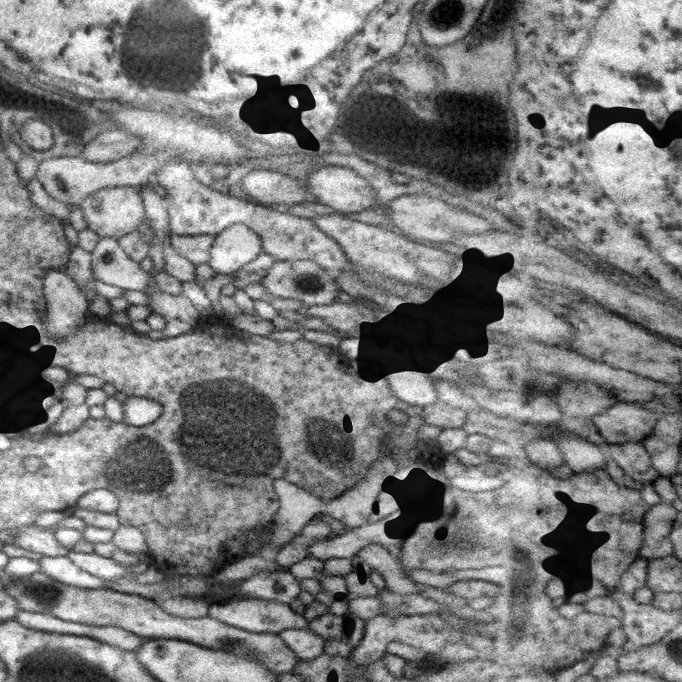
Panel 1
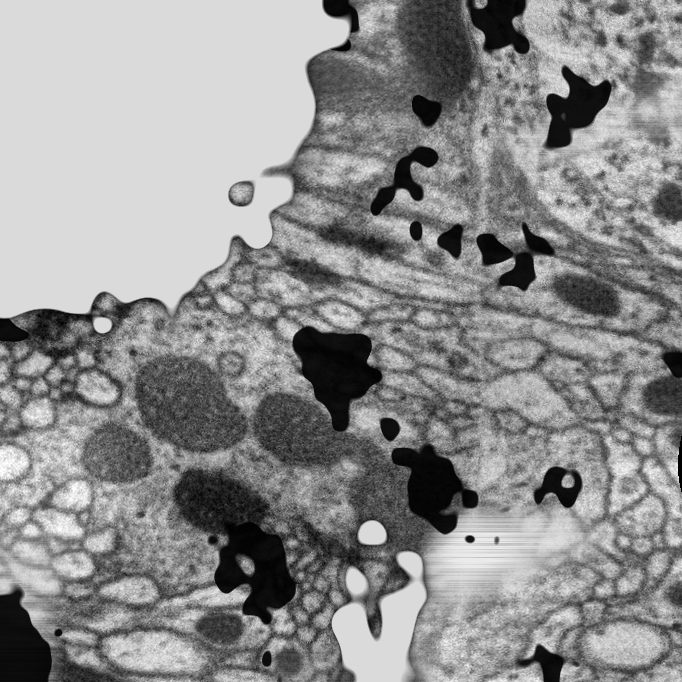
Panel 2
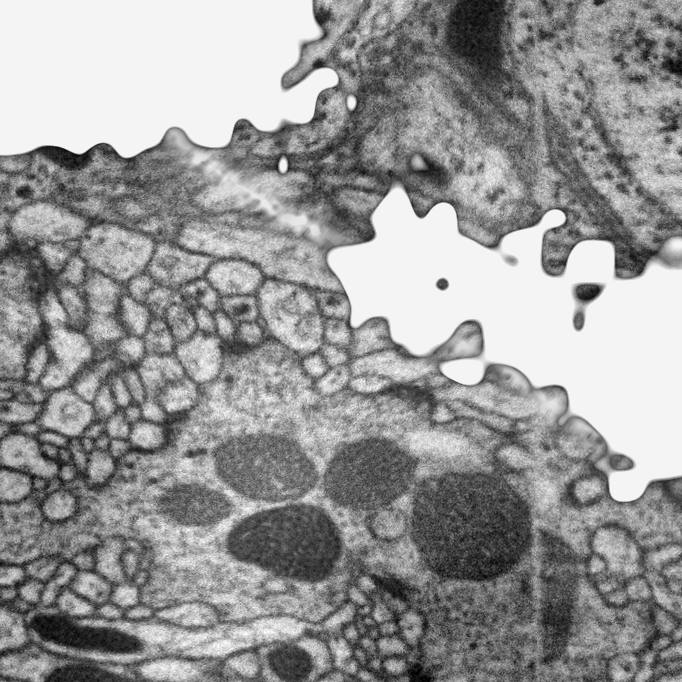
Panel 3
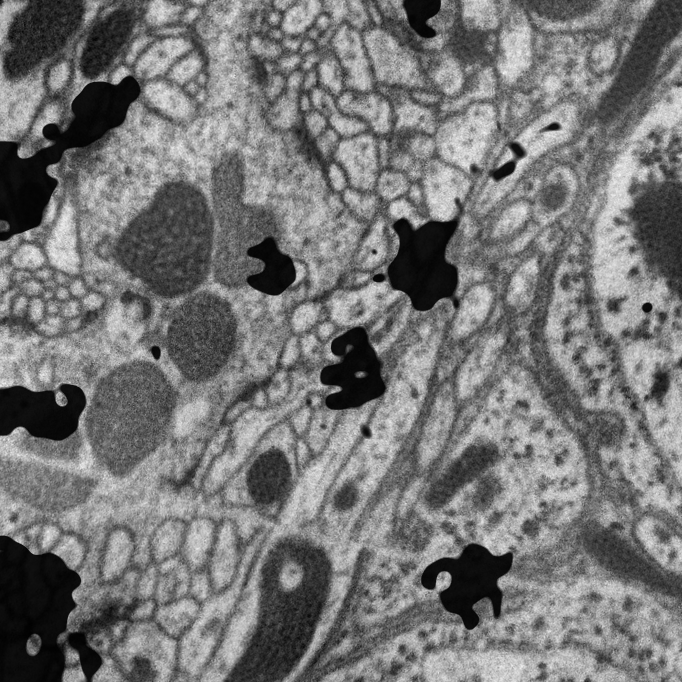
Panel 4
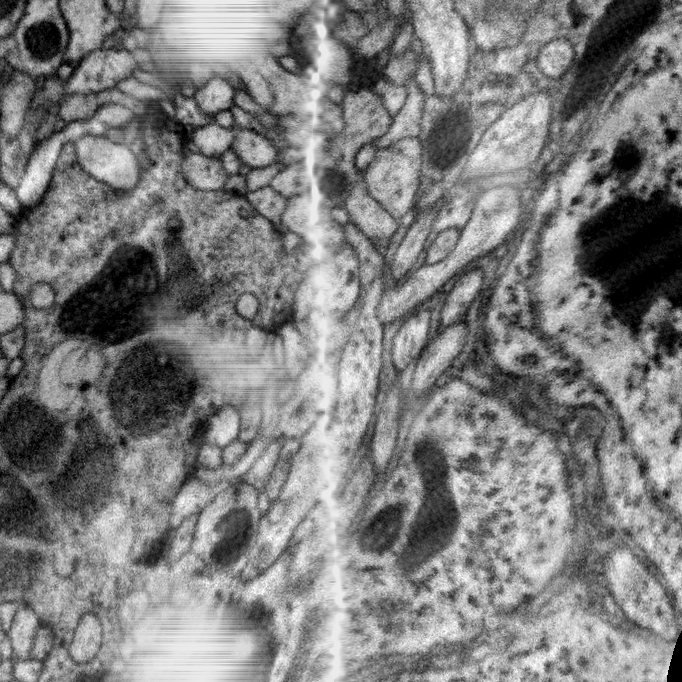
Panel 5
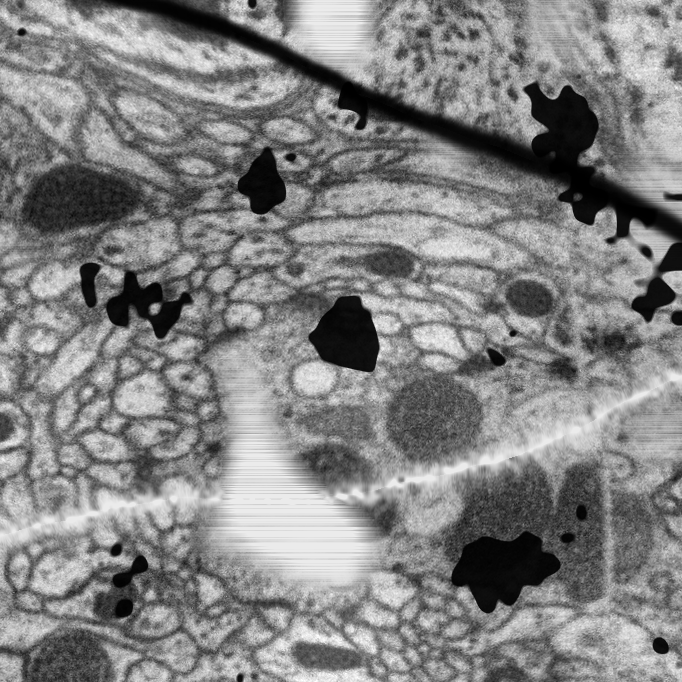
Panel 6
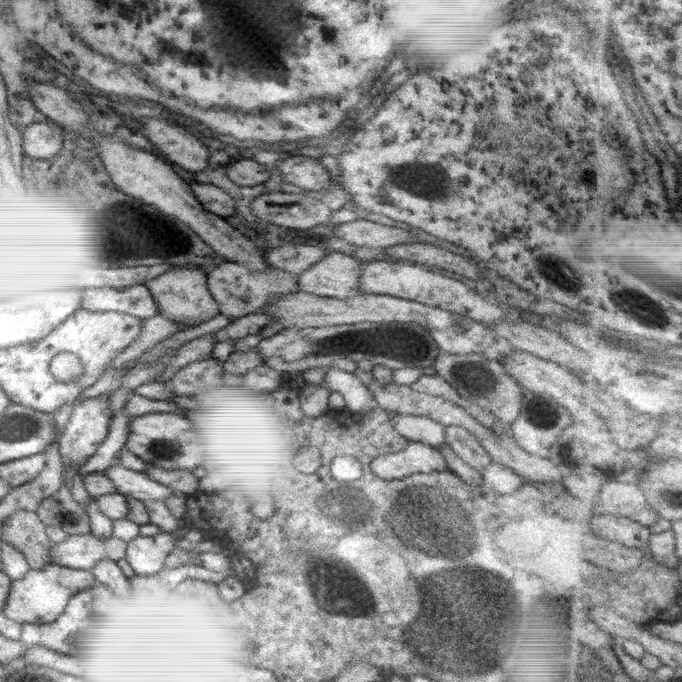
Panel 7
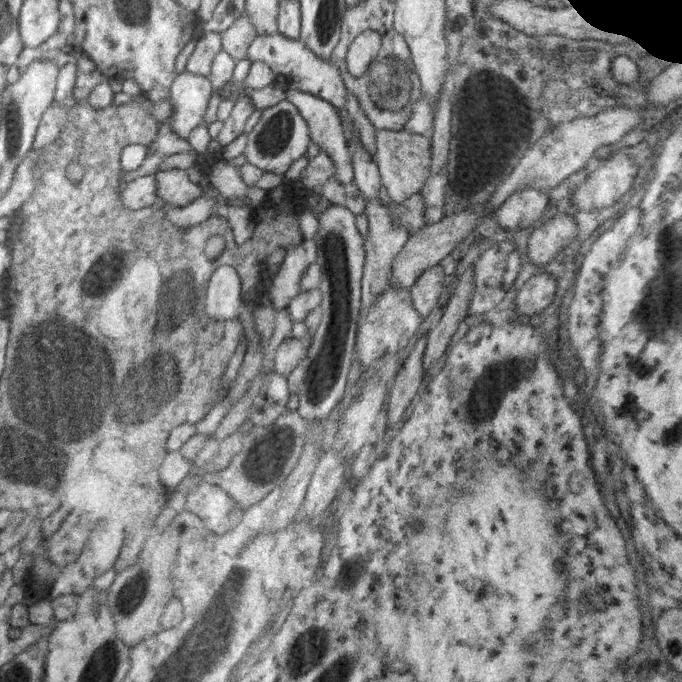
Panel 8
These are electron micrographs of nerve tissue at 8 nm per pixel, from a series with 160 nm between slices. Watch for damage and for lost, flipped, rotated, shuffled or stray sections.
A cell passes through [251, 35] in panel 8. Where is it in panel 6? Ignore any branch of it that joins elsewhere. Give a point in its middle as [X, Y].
[56, 491]

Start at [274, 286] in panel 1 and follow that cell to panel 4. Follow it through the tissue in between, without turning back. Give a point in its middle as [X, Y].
[350, 308]

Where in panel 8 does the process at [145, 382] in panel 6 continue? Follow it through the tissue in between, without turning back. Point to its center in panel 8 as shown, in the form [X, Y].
[279, 137]

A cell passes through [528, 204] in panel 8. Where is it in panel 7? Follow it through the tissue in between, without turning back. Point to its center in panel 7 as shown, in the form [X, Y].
[213, 200]

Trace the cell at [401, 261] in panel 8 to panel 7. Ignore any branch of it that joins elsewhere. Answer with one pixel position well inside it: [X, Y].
[145, 176]

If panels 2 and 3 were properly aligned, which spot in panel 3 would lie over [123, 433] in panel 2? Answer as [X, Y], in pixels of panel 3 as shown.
[190, 483]

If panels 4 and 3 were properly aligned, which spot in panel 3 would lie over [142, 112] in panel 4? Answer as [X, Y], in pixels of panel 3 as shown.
[163, 591]

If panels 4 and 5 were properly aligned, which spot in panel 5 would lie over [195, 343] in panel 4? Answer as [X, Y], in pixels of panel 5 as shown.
[155, 392]

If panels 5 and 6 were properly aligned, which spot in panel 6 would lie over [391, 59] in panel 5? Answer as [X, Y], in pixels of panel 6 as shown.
[12, 281]

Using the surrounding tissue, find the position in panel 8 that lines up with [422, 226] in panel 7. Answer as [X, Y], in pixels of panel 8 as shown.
[430, 413]

